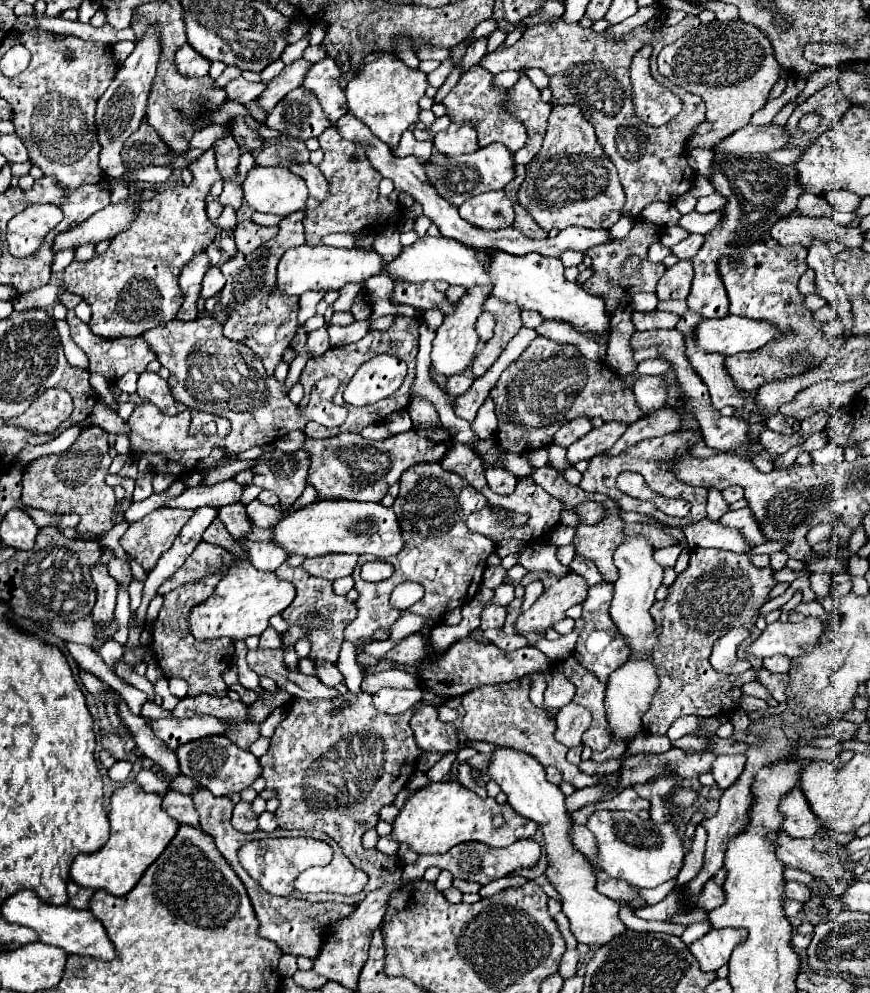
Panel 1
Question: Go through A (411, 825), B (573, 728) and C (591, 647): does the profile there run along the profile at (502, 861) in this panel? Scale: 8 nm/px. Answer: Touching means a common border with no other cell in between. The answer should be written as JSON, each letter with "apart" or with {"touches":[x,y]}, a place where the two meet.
{"A":{"touches":[475,841]},"B":"apart","C":"apart"}

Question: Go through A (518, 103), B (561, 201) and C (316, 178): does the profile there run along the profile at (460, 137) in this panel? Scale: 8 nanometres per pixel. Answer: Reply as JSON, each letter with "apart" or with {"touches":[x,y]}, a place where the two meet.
{"A":"apart","B":"apart","C":"apart"}

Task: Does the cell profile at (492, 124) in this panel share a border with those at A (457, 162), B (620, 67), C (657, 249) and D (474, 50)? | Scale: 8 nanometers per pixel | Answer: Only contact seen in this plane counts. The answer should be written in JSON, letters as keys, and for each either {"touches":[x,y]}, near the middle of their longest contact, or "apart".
{"A":{"touches":[501,144]},"B":{"touches":[486,69]},"C":"apart","D":{"touches":[470,68]}}

